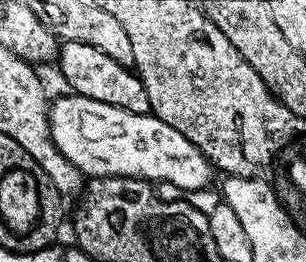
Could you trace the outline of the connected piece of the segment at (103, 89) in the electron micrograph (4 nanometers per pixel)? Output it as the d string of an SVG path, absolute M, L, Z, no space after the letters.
M66 41L59 46L59 61L60 73L75 96L98 99L98 103L110 103L114 107L122 107L126 111L135 113L152 112L146 87L141 83L139 76L129 66L110 59L106 51L98 51L98 47L90 47L90 43Z

